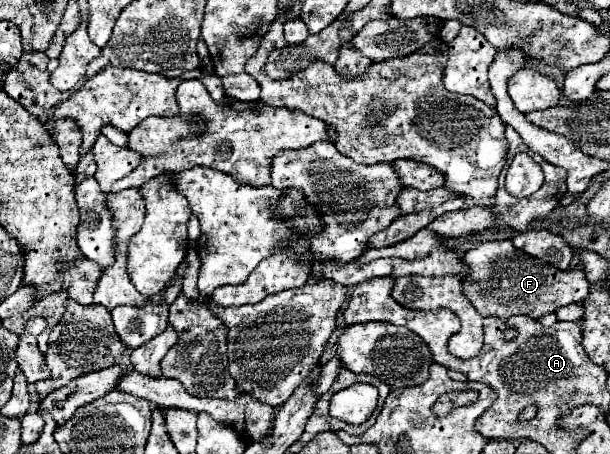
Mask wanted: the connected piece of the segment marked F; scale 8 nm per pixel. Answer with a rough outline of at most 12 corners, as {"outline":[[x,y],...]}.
{"outline":[[482,242],[462,260],[482,316],[540,318],[588,298],[580,268]]}

